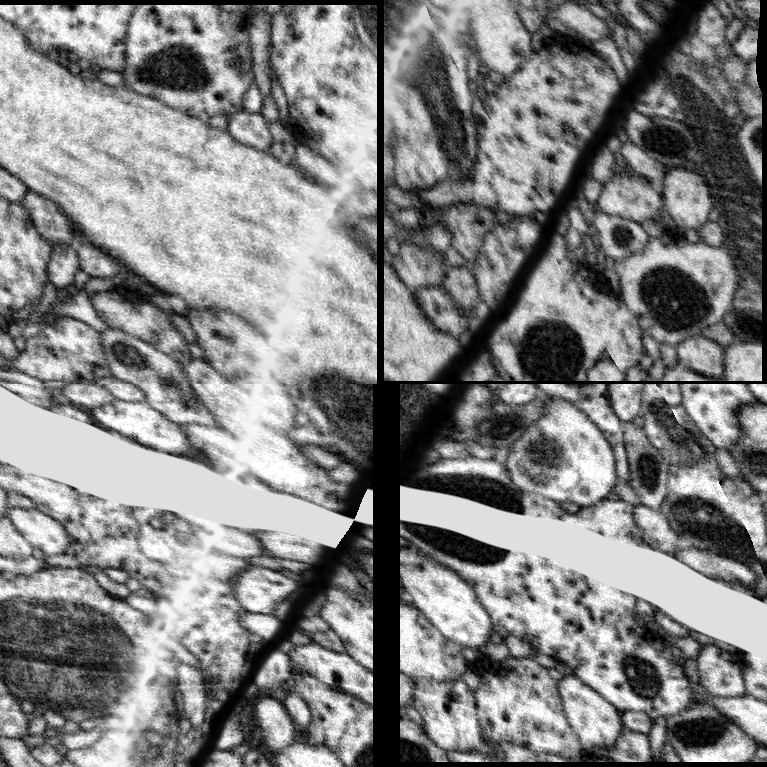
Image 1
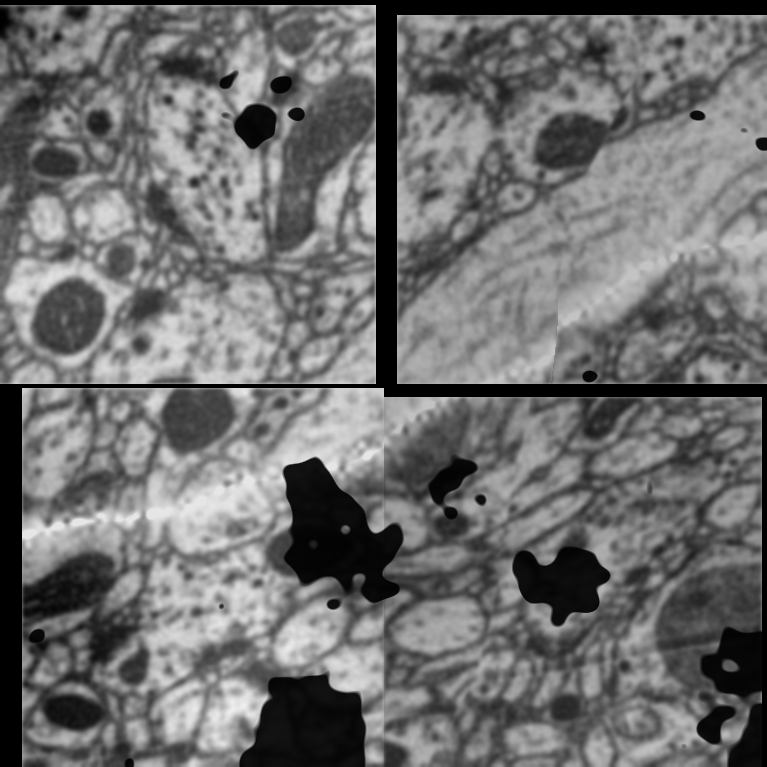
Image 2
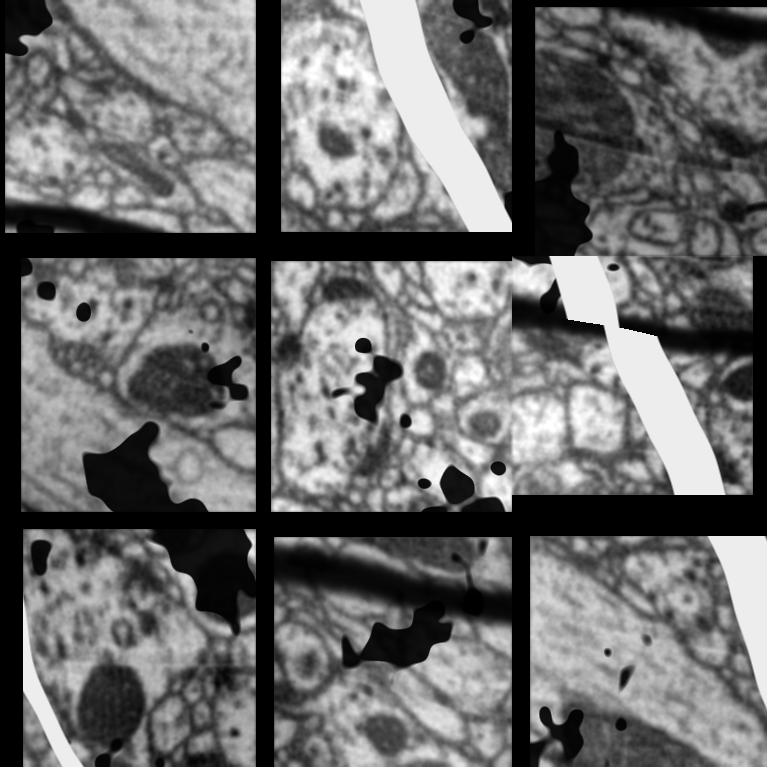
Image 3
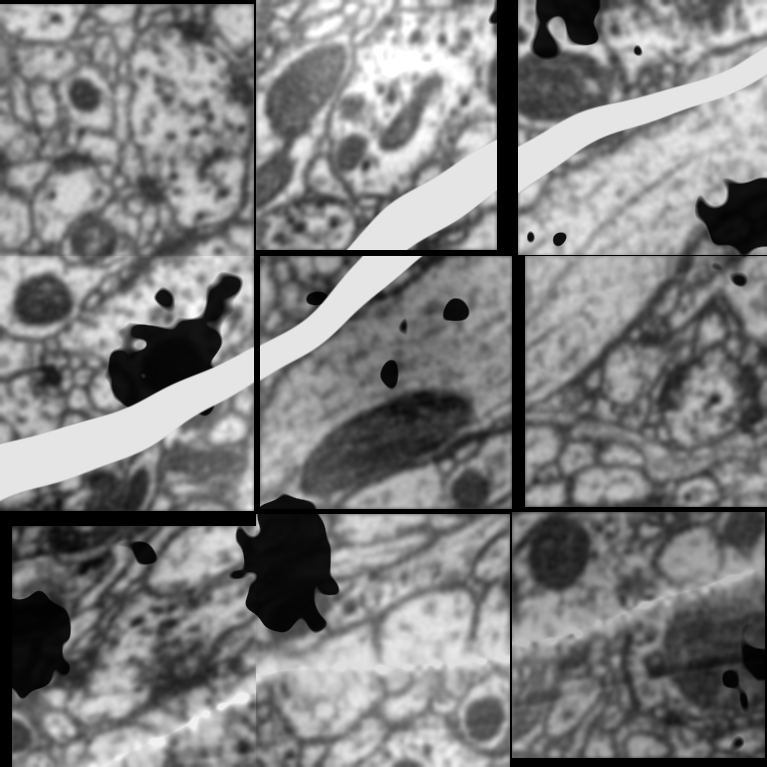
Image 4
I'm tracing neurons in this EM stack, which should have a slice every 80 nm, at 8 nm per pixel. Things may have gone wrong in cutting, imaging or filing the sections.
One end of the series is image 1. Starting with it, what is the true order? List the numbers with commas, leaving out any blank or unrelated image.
1, 2, 3, 4

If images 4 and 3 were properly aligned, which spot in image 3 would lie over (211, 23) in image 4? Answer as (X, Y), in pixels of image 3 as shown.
(319, 278)

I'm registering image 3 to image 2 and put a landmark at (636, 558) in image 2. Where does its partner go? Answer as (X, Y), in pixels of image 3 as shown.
(655, 54)

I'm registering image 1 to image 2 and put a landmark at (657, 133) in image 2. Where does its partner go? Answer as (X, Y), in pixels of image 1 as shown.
(96, 95)

